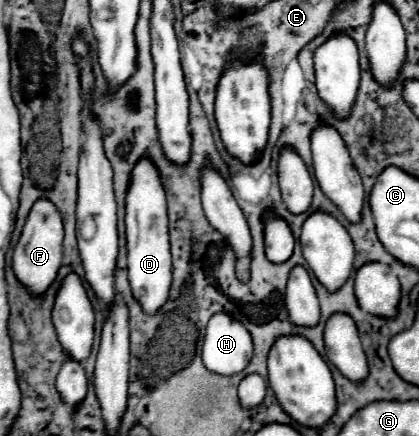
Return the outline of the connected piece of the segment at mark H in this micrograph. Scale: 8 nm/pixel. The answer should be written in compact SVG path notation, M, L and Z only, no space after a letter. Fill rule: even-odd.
M216 313L204 337L204 365L218 375L236 375L246 369L252 357L252 337L242 323L236 323L228 313Z

